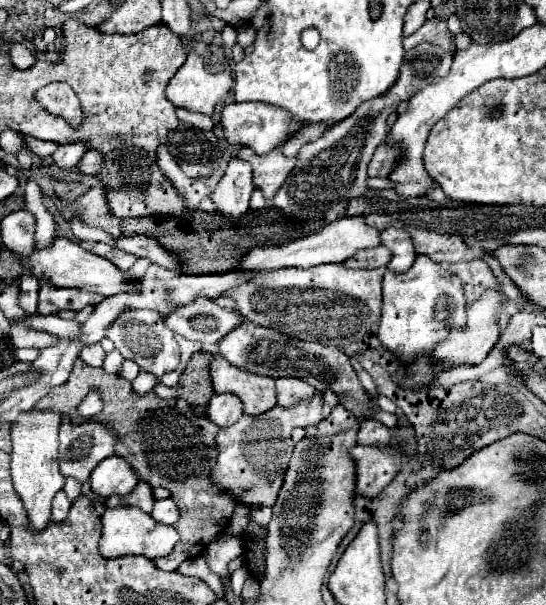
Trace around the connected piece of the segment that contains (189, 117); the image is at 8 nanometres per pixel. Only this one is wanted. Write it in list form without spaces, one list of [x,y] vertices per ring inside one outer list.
[[[176,108],[175,112],[178,120],[189,128],[205,131],[214,129],[212,118],[206,114],[191,112],[184,108]]]

